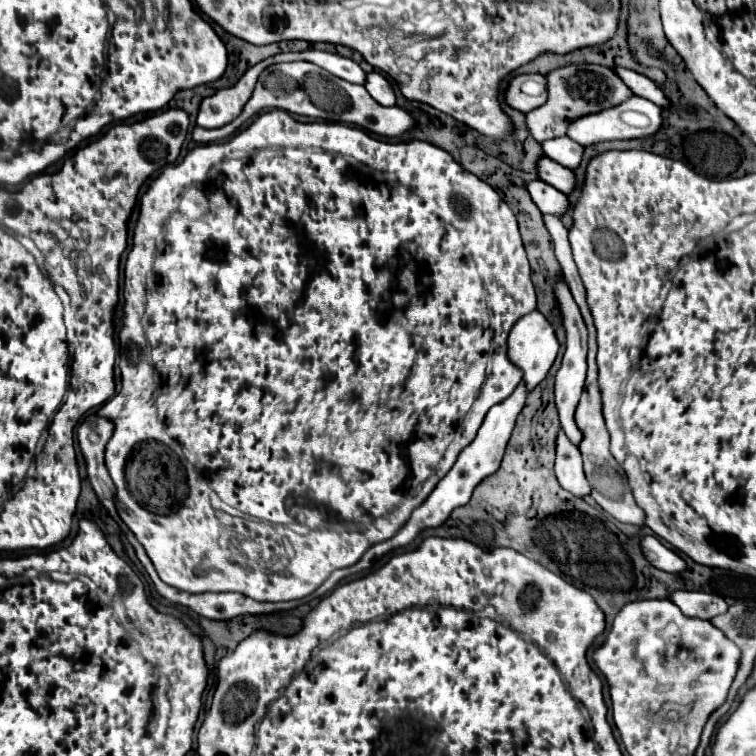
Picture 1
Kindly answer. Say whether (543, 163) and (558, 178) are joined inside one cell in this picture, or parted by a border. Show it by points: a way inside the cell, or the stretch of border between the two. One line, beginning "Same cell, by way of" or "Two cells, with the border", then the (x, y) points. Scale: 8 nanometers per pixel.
Same cell, by way of (552, 170)

